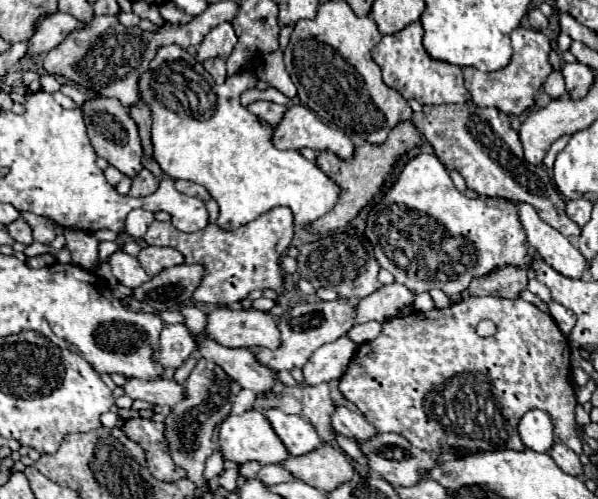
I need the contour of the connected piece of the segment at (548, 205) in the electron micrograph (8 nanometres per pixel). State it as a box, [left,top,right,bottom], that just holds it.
[411,101,581,239]

